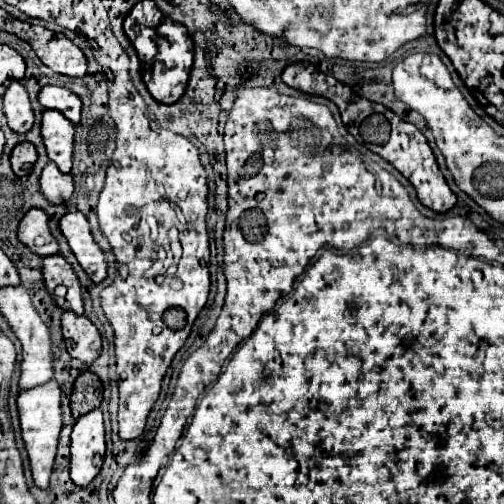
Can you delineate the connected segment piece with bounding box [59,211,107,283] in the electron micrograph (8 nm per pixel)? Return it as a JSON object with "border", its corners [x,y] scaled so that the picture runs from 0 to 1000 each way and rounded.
{"border":[[[141,419],[125,427],[117,438],[117,454],[129,466],[157,526],[177,546],[177,554],[188,562],[204,558],[212,546],[208,506],[196,494],[196,486],[185,478],[169,427],[161,427],[161,419]]]}

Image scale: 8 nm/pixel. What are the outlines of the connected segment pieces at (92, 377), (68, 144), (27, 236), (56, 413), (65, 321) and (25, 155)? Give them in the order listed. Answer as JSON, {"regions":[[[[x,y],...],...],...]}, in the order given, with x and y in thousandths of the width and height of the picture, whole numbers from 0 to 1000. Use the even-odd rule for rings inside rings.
{"regions":[[[[181,736],[161,740],[153,748],[153,756],[145,764],[145,780],[141,780],[145,827],[153,831],[153,827],[192,812],[200,804],[200,776],[204,776],[204,764],[188,740],[181,740]]],[[[89,216],[81,236],[81,272],[93,296],[97,319],[113,327],[121,343],[141,339],[145,312],[145,244],[129,236],[117,220]]],[[[62,415],[50,423],[50,431],[38,442],[34,470],[50,490],[62,494],[62,502],[77,510],[109,506],[117,498],[113,478],[105,474],[105,466],[97,466],[93,427],[81,415]]],[[[97,756],[81,768],[42,776],[34,788],[34,812],[38,812],[46,879],[50,879],[62,938],[65,938],[65,958],[77,970],[93,970],[97,966],[97,942],[101,942],[105,915],[109,915],[109,895],[113,895],[113,871],[117,871],[117,859],[125,847],[125,835],[121,835],[121,772],[113,768],[109,756]]],[[[129,617],[121,625],[121,645],[125,645],[125,673],[133,681],[133,696],[141,708],[173,724],[196,708],[200,665],[173,629],[145,625],[145,617]]],[[[38,284],[26,304],[22,304],[22,335],[34,351],[46,351],[54,343],[62,343],[65,327],[73,319],[73,300],[62,284]]]]}

